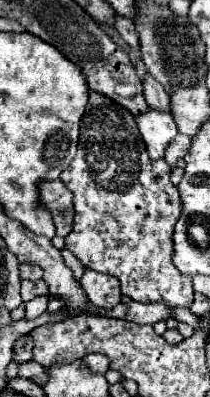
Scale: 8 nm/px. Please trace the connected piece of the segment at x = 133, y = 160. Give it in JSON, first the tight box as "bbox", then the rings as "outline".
{"bbox":[60,92,194,308],"outline":[[[90,92],[90,102],[82,116],[78,152],[72,164],[62,172],[60,180],[74,194],[74,226],[66,236],[66,248],[86,266],[102,274],[116,276],[122,286],[122,294],[136,302],[154,304],[160,302],[166,308],[190,308],[194,300],[192,278],[182,276],[174,266],[174,242],[172,232],[182,212],[182,200],[178,188],[170,182],[170,166],[164,160],[150,160],[146,144],[138,132],[134,116],[110,100],[104,94]]]}

